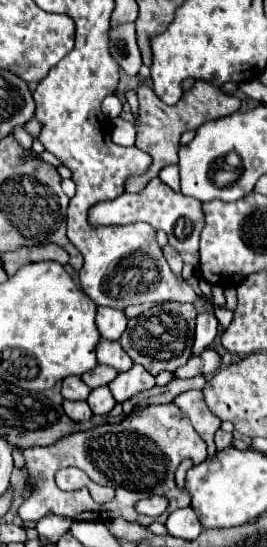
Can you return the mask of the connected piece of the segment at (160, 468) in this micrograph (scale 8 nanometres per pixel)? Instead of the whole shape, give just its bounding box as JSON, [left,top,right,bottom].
[18,402,206,526]

